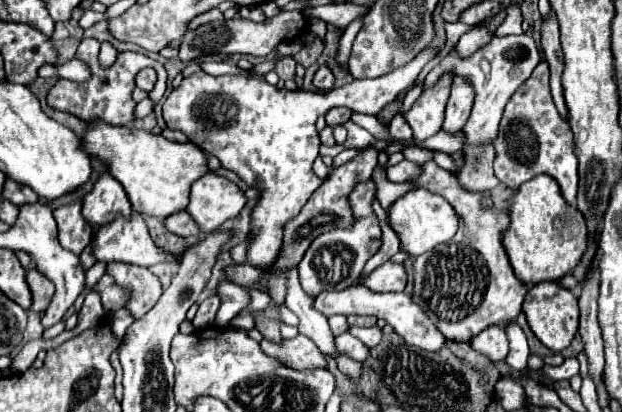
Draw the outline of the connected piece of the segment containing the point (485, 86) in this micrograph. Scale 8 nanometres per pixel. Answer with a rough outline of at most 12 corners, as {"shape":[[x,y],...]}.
{"shape":[[530,35],[494,37],[470,59],[450,51],[450,67],[476,89],[466,143],[494,141],[506,103],[538,61]]}

